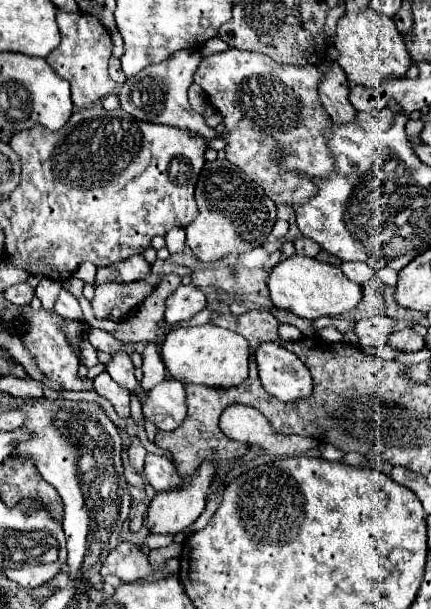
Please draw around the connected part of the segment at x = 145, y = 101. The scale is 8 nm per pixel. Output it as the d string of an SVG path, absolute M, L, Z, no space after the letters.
M183 49L175 55L171 55L167 61L161 61L159 65L149 65L141 69L135 77L127 79L119 91L121 99L121 109L125 109L129 115L149 121L149 123L161 123L161 125L171 125L171 127L181 127L181 129L191 129L199 131L205 139L215 139L219 137L215 129L209 129L199 113L193 113L191 105L187 103L187 89L193 83L195 69L199 67L201 53L195 49Z

